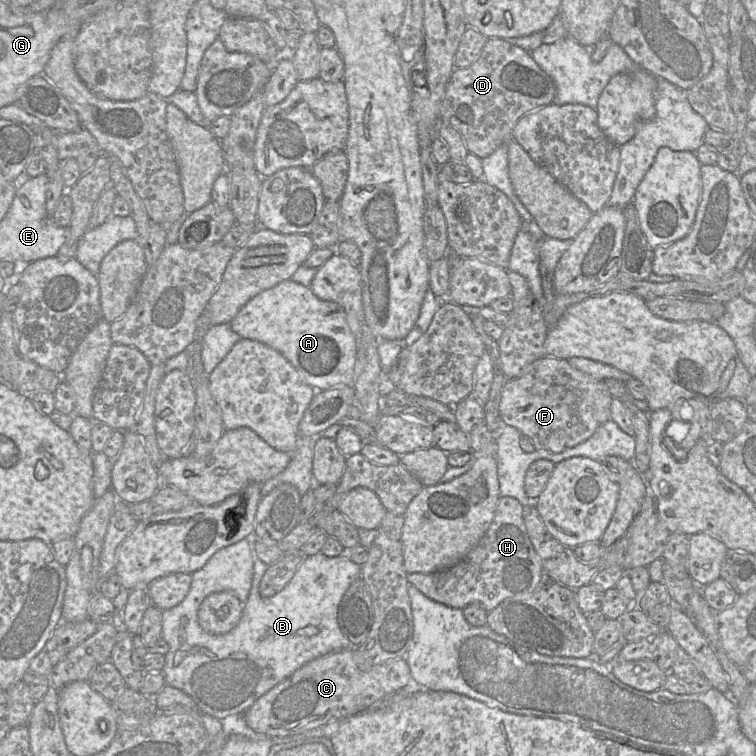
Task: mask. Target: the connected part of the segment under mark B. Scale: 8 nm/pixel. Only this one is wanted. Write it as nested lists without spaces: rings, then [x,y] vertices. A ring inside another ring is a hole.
[[[244,538],[215,552],[201,569],[191,574],[191,587],[185,599],[177,606],[161,613],[161,635],[169,646],[162,670],[166,685],[182,690],[194,700],[200,711],[217,719],[233,714],[244,714],[257,699],[307,662],[333,652],[355,648],[342,633],[337,613],[341,599],[349,586],[354,580],[361,578],[360,565],[352,562],[346,555],[328,557],[320,551],[315,555],[304,557],[284,589],[270,598],[262,598],[259,584],[268,567],[269,565],[260,559],[254,558],[252,539]],[[216,592],[231,592],[243,604],[238,625],[221,635],[205,632],[198,622],[198,609],[201,603],[208,595]]]

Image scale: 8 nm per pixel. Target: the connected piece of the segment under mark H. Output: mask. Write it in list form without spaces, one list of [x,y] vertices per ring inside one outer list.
[[[499,497],[495,516],[477,546],[455,566],[434,573],[409,573],[407,581],[428,598],[452,608],[479,604],[487,612],[504,600],[527,595],[544,581],[541,560],[528,536],[524,507],[513,497]]]

